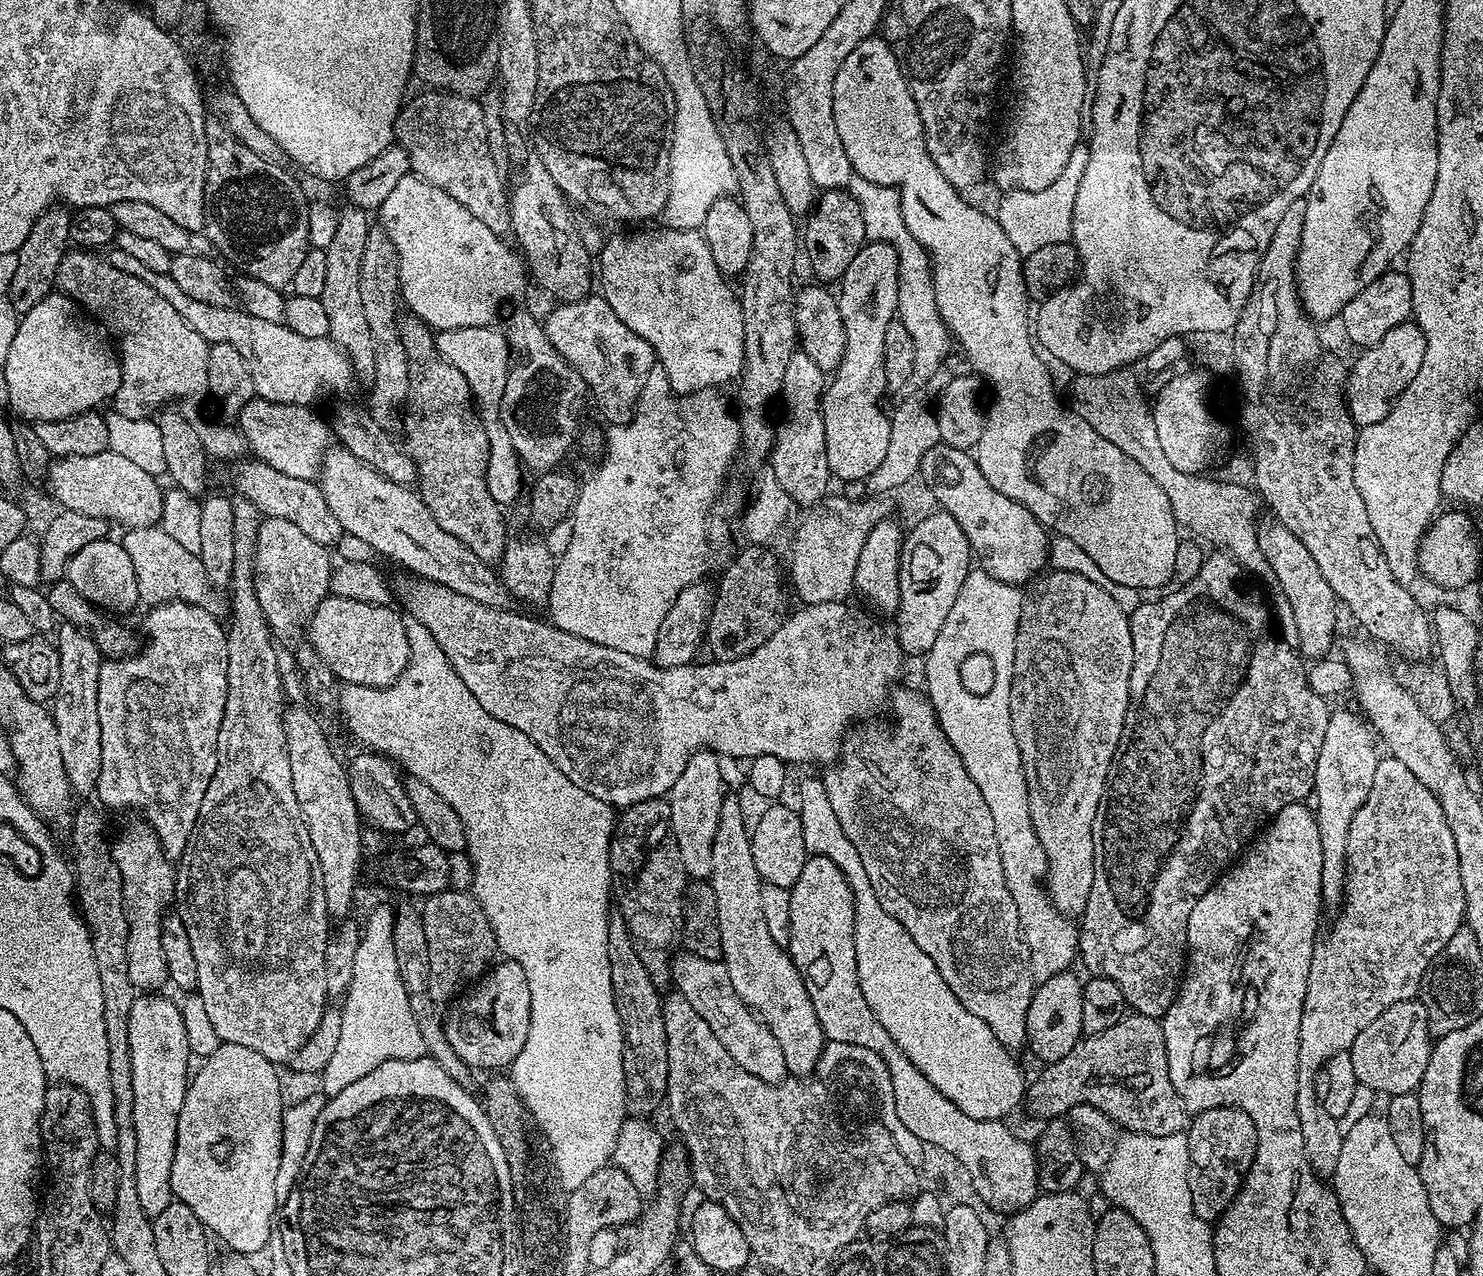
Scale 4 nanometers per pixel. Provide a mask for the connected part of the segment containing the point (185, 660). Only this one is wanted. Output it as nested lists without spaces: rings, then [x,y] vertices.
[[[172,600],[168,604],[157,604],[149,607],[148,617],[144,620],[144,632],[148,641],[130,656],[108,658],[100,665],[98,674],[98,726],[102,726],[102,770],[98,774],[95,795],[100,796],[99,803],[108,808],[137,808],[160,840],[160,846],[172,862],[179,861],[186,850],[186,842],[194,830],[198,810],[202,810],[202,798],[206,798],[206,786],[214,778],[218,766],[218,730],[222,730],[222,714],[226,710],[226,662],[228,661],[228,633],[225,625],[216,621],[216,616],[202,604],[187,604],[181,600]]]

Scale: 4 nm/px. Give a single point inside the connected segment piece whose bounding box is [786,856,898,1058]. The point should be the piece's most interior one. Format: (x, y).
(821, 944)

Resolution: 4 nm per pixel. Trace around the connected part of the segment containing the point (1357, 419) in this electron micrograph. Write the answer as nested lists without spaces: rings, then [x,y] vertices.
[[[1415,322],[1399,324],[1394,326],[1394,330],[1387,332],[1379,342],[1374,342],[1374,346],[1363,349],[1359,355],[1360,357],[1348,368],[1344,398],[1348,402],[1348,413],[1352,416],[1352,421],[1355,422],[1357,429],[1362,429],[1366,426],[1374,426],[1374,422],[1382,422],[1382,418],[1390,414],[1392,403],[1400,397],[1402,390],[1406,390],[1406,386],[1414,382],[1414,374],[1418,374],[1418,369],[1422,367],[1422,358],[1426,358],[1426,338]]]

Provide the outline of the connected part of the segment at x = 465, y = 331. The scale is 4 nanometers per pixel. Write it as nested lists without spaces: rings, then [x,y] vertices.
[[[456,327],[441,329],[436,335],[436,349],[441,358],[451,360],[451,365],[462,373],[471,388],[475,407],[484,414],[488,422],[488,434],[492,438],[494,456],[490,471],[486,477],[487,489],[497,504],[507,506],[520,494],[523,467],[514,450],[510,434],[507,433],[506,422],[502,419],[502,396],[505,393],[508,369],[511,367],[511,348],[507,335],[496,331],[495,327]]]

